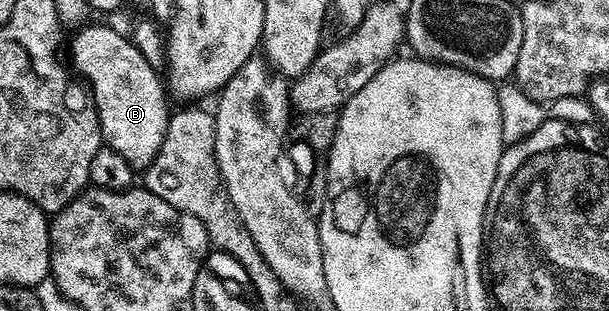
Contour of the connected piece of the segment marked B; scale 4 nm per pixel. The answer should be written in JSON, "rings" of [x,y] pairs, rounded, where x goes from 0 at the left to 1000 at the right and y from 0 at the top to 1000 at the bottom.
{"rings":[[[144,80],[120,113],[118,209],[117,219],[125,219],[133,235],[130,244],[148,277],[169,463],[194,486],[194,498],[213,524],[217,547],[243,543],[246,524],[253,524],[253,498],[259,498],[266,473],[266,447],[273,447],[279,373],[278,302],[264,238],[240,203],[233,164],[227,164],[227,151],[205,109],[202,119],[177,80]]]}

